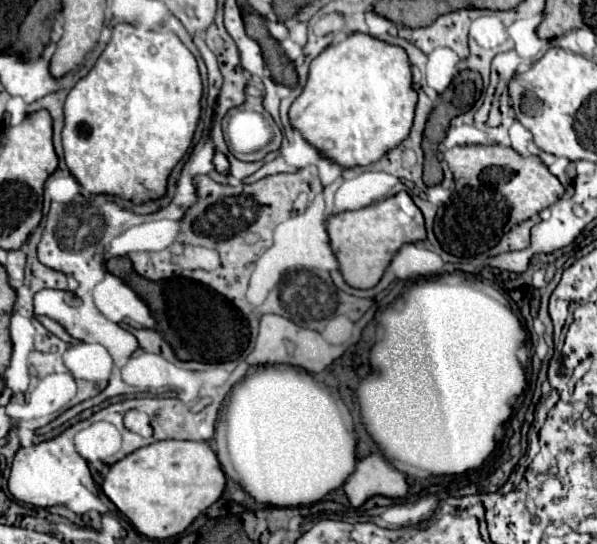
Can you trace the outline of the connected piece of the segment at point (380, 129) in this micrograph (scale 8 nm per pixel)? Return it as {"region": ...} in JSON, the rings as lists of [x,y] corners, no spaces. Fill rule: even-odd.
{"region":[[[349,34],[343,42],[325,48],[309,68],[309,80],[301,96],[289,108],[289,120],[301,136],[339,166],[369,166],[399,146],[413,126],[417,92],[413,88],[411,62],[401,46],[387,44],[369,34]]]}

